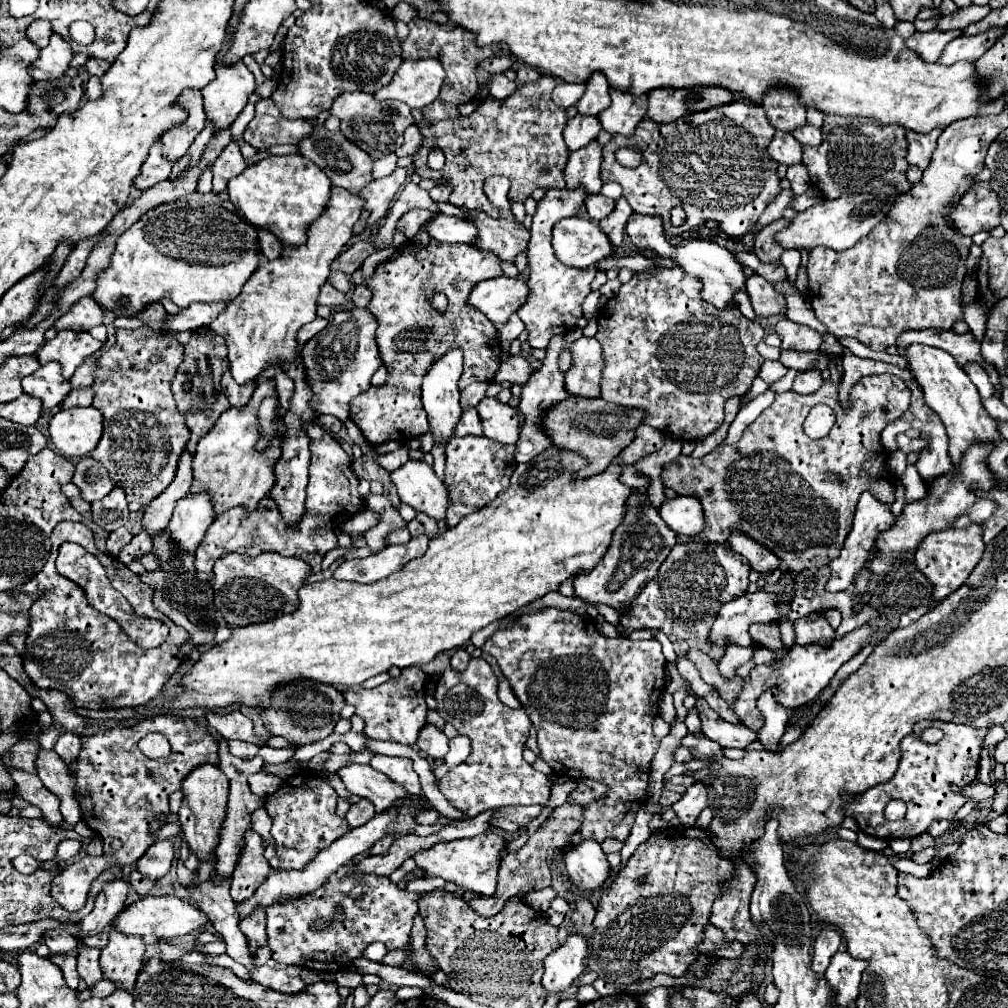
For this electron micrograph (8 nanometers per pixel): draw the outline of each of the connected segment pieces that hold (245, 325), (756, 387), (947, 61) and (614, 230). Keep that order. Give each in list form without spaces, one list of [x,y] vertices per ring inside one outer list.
[[[331,189],[331,201],[327,203],[327,209],[315,225],[311,225],[307,233],[307,243],[301,245],[299,249],[283,249],[281,259],[277,261],[261,261],[261,267],[251,275],[251,279],[243,285],[243,291],[219,313],[219,317],[211,323],[211,329],[225,337],[227,347],[231,349],[231,375],[237,383],[247,383],[251,379],[257,379],[259,373],[269,365],[269,363],[281,363],[281,361],[291,361],[291,357],[297,357],[297,337],[295,333],[299,331],[301,325],[313,321],[315,309],[317,309],[317,297],[321,285],[327,281],[329,271],[331,271],[331,261],[341,253],[341,247],[347,245],[347,241],[353,235],[353,225],[361,217],[363,209],[363,199],[359,195],[351,195],[345,189]]]
[[[757,376],[752,383],[750,390],[746,393],[742,401],[742,407],[744,407],[749,401],[757,397],[759,394],[764,393],[768,389],[767,383],[765,383],[759,376]]]
[[[991,29],[991,33],[979,33],[975,37],[957,37],[945,47],[945,51],[937,63],[945,65],[945,67],[953,65],[957,61],[975,63],[993,45],[993,41],[997,41],[997,37],[1001,33],[1003,33],[1003,29]]]
[[[619,197],[619,199],[615,201],[615,209],[613,209],[607,217],[603,217],[603,219],[599,221],[599,227],[611,237],[611,243],[613,243],[615,247],[619,247],[621,241],[623,241],[625,223],[627,223],[627,219],[629,219],[631,213],[633,213],[633,209],[631,209],[631,205],[627,203],[627,199],[625,199],[625,197]]]

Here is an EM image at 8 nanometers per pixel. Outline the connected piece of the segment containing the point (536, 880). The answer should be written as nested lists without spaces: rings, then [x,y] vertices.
[[[565,801],[561,807],[555,809],[555,813],[551,815],[551,819],[547,819],[533,837],[529,837],[529,841],[519,849],[519,851],[513,851],[513,853],[505,853],[501,865],[499,865],[499,875],[497,875],[497,893],[491,895],[491,897],[481,897],[481,899],[473,899],[469,901],[469,905],[479,911],[483,917],[491,917],[495,913],[499,913],[505,905],[505,901],[513,895],[519,895],[521,891],[537,891],[537,889],[543,889],[543,887],[549,887],[551,885],[551,869],[549,869],[549,853],[555,853],[555,851],[561,851],[565,849],[569,843],[571,843],[571,837],[579,831],[581,823],[583,823],[583,813],[585,813],[585,807],[583,805],[577,805],[577,803],[571,803],[571,801]]]

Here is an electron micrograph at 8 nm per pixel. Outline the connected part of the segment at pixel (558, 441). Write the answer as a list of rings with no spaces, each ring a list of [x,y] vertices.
[[[569,395],[565,401],[547,409],[547,413],[543,415],[541,431],[549,437],[553,447],[573,451],[587,459],[587,467],[579,469],[573,475],[573,479],[587,479],[597,473],[603,473],[603,469],[609,467],[609,463],[619,455],[619,451],[631,443],[633,431],[641,423],[641,419],[643,411],[619,407],[615,403],[603,401],[601,397],[587,399]]]

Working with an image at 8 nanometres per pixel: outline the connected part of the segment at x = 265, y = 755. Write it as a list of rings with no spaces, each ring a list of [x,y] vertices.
[[[266,745],[261,747],[258,755],[261,756],[265,763],[280,764],[290,760],[296,751],[296,748],[297,747],[295,746],[294,749],[293,746],[292,748],[275,749]]]

